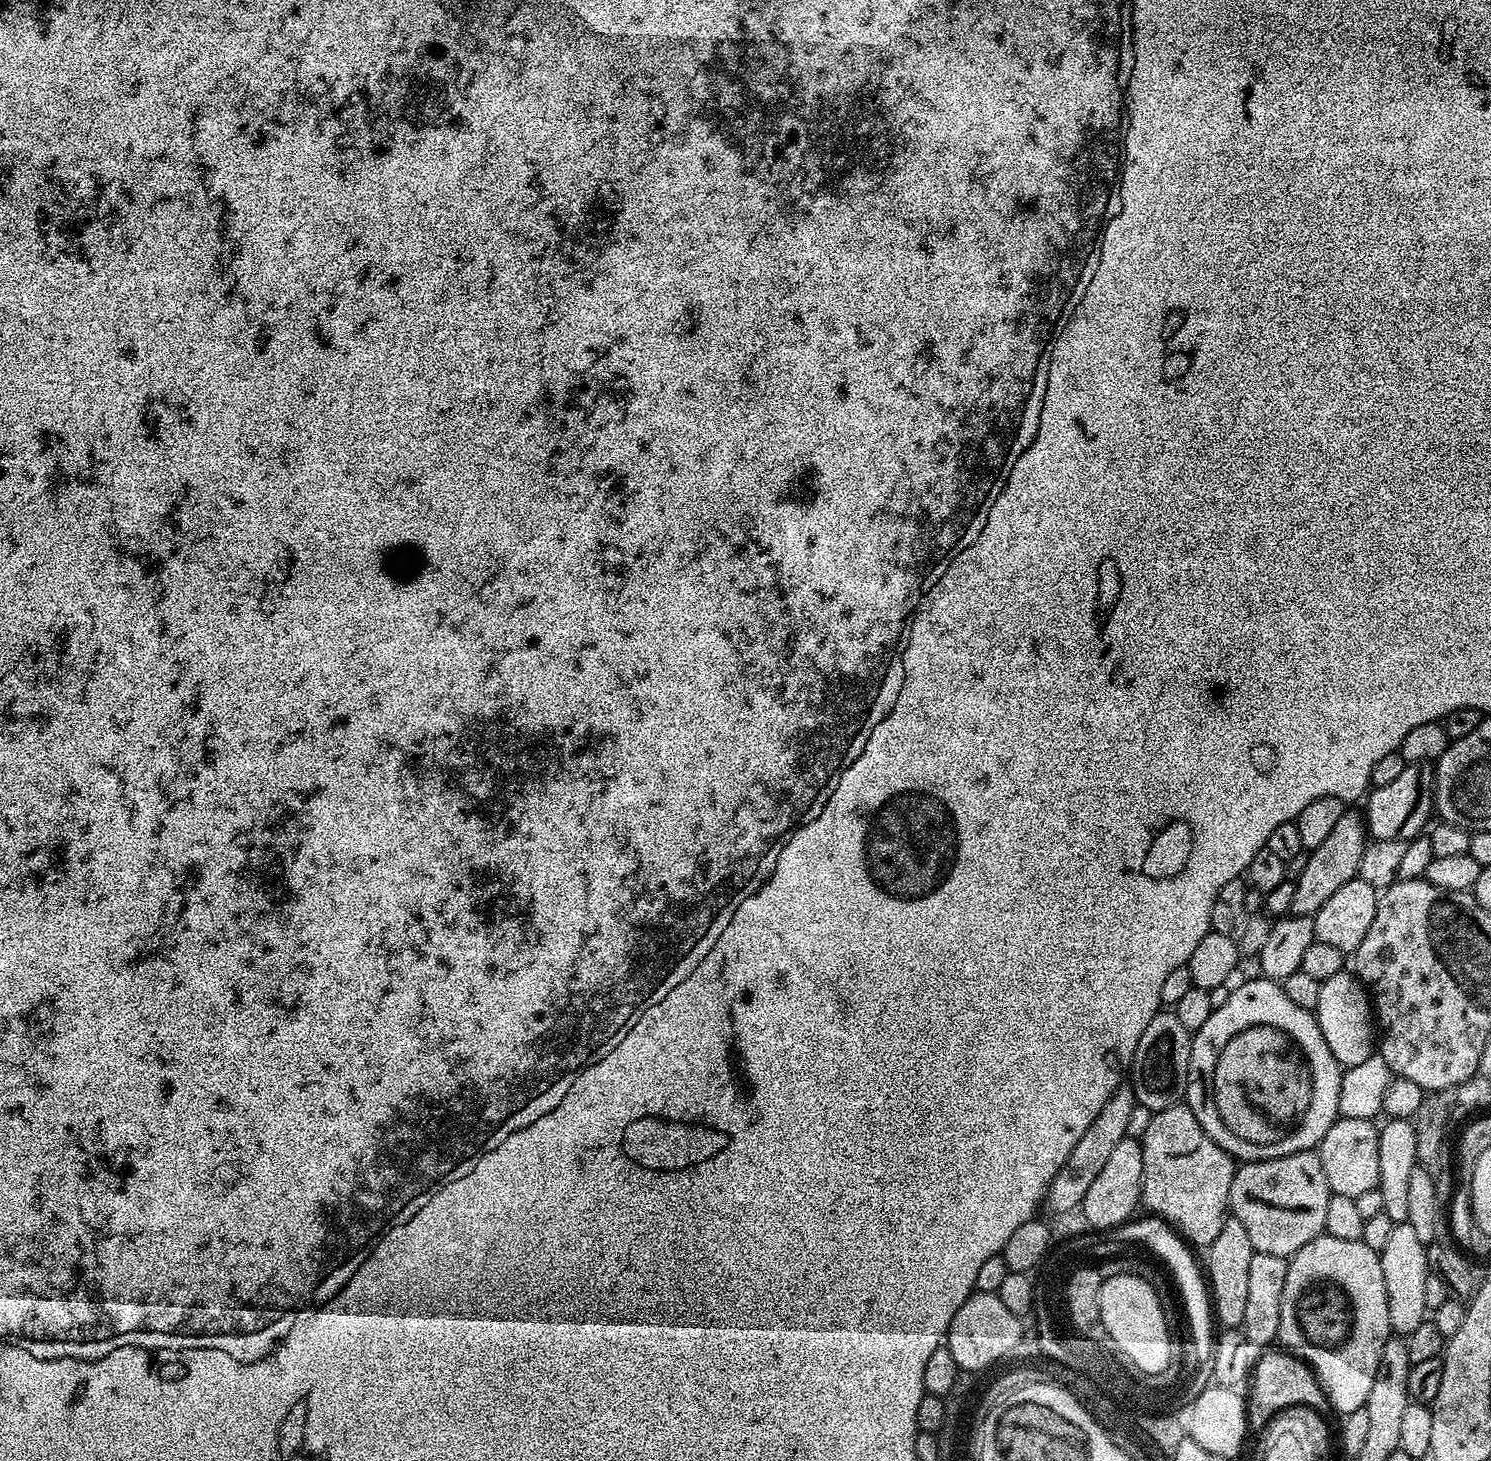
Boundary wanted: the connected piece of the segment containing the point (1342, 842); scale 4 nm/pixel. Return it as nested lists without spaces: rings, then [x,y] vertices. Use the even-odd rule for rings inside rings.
[[[1346,810],[1342,818],[1338,818],[1338,826],[1334,826],[1332,833],[1322,842],[1322,846],[1311,849],[1307,853],[1308,861],[1304,864],[1300,876],[1295,877],[1296,893],[1292,903],[1292,912],[1297,916],[1311,917],[1330,902],[1330,898],[1337,890],[1342,890],[1346,882],[1357,879],[1360,874],[1362,854],[1370,833],[1366,827],[1366,820],[1352,810]]]

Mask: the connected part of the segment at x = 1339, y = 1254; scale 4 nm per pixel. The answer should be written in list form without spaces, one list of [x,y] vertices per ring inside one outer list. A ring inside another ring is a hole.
[[[1321,1234],[1288,1260],[1278,1340],[1293,1356],[1312,1367],[1333,1413],[1347,1414],[1364,1407],[1374,1386],[1374,1374],[1378,1374],[1382,1346],[1386,1346],[1391,1332],[1380,1253],[1370,1250],[1363,1240],[1343,1240]]]

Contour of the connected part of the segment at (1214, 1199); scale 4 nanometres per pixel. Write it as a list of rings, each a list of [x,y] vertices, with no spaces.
[[[1184,1102],[1170,1106],[1161,1112],[1153,1112],[1150,1126],[1146,1126],[1140,1145],[1144,1167],[1140,1191],[1143,1207],[1145,1209],[1148,1207],[1147,1211],[1153,1217],[1160,1217],[1167,1221],[1189,1245],[1206,1250],[1212,1245],[1214,1238],[1218,1238],[1218,1233],[1229,1215],[1230,1182],[1234,1182],[1237,1161],[1229,1156],[1226,1150],[1222,1150],[1222,1146],[1218,1146],[1218,1142],[1214,1142],[1214,1138],[1210,1138],[1206,1130],[1202,1130],[1198,1118],[1194,1118],[1194,1110],[1190,1110]]]

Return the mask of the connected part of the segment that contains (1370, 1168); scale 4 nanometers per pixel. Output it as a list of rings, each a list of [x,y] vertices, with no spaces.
[[[1336,1118],[1318,1145],[1318,1155],[1326,1182],[1337,1196],[1357,1198],[1379,1185],[1379,1136],[1380,1128],[1373,1121],[1362,1118]]]

